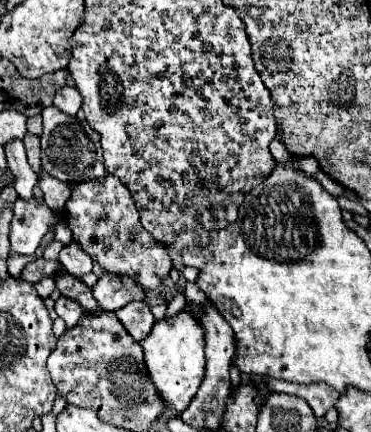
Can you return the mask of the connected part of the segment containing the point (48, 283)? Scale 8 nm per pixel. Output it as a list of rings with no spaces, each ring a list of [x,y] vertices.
[[[43,278],[43,280],[39,280],[39,282],[35,284],[35,290],[37,290],[37,294],[39,294],[41,298],[47,298],[47,296],[55,290],[55,280],[53,280],[53,278]]]

